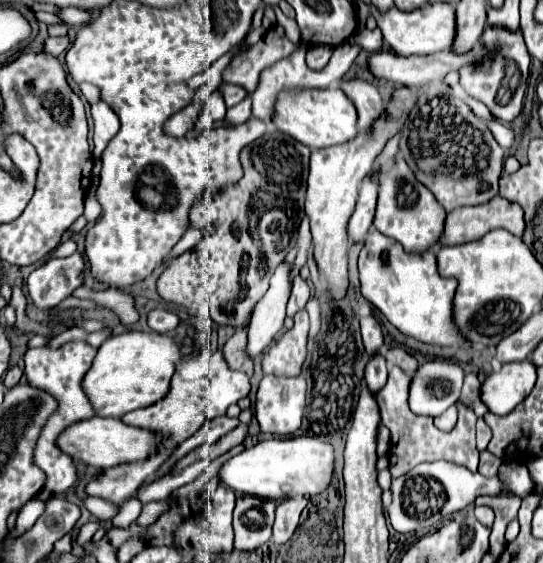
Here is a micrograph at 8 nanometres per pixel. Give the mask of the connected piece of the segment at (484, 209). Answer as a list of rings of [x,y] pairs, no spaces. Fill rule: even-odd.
[[[496,195],[494,199],[490,199],[484,205],[458,207],[454,211],[448,211],[446,221],[444,221],[444,231],[440,235],[440,247],[462,245],[462,243],[468,243],[468,241],[476,241],[476,239],[484,237],[488,231],[494,231],[494,229],[506,229],[512,235],[520,237],[522,231],[524,231],[524,211],[520,211],[520,205],[508,203],[500,195]]]

